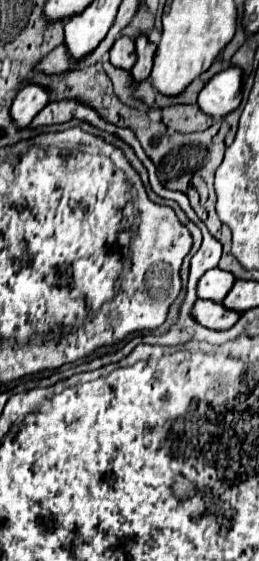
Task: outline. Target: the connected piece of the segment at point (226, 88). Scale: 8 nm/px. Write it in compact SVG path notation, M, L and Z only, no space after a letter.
M227 67L217 73L199 93L199 109L213 119L221 119L235 111L243 99L241 79L239 67Z

